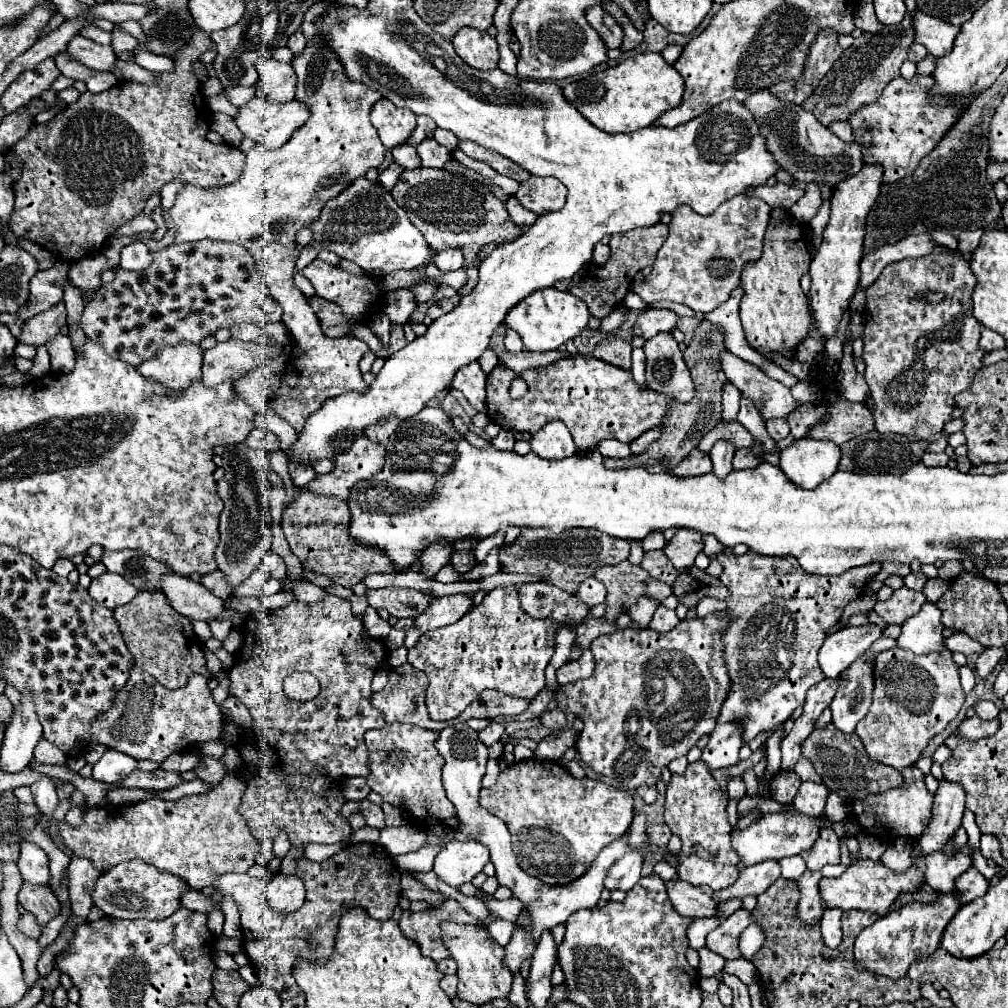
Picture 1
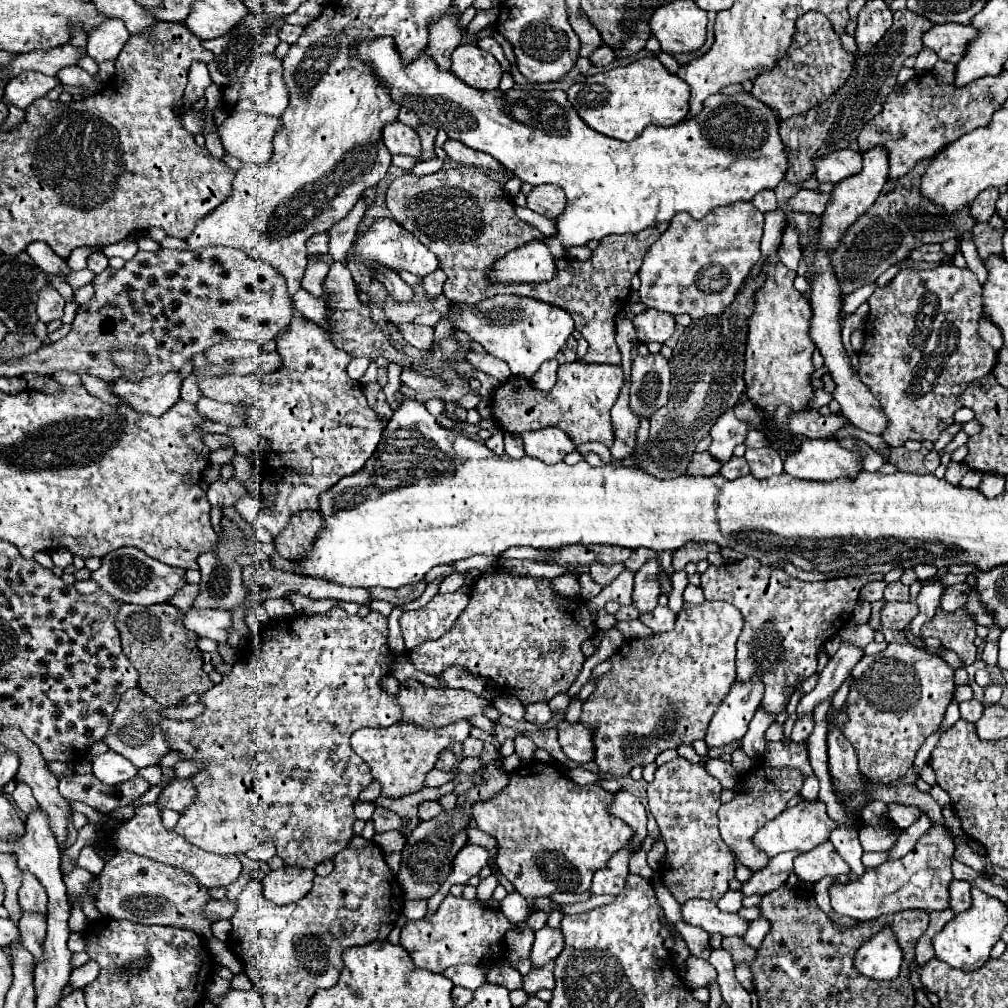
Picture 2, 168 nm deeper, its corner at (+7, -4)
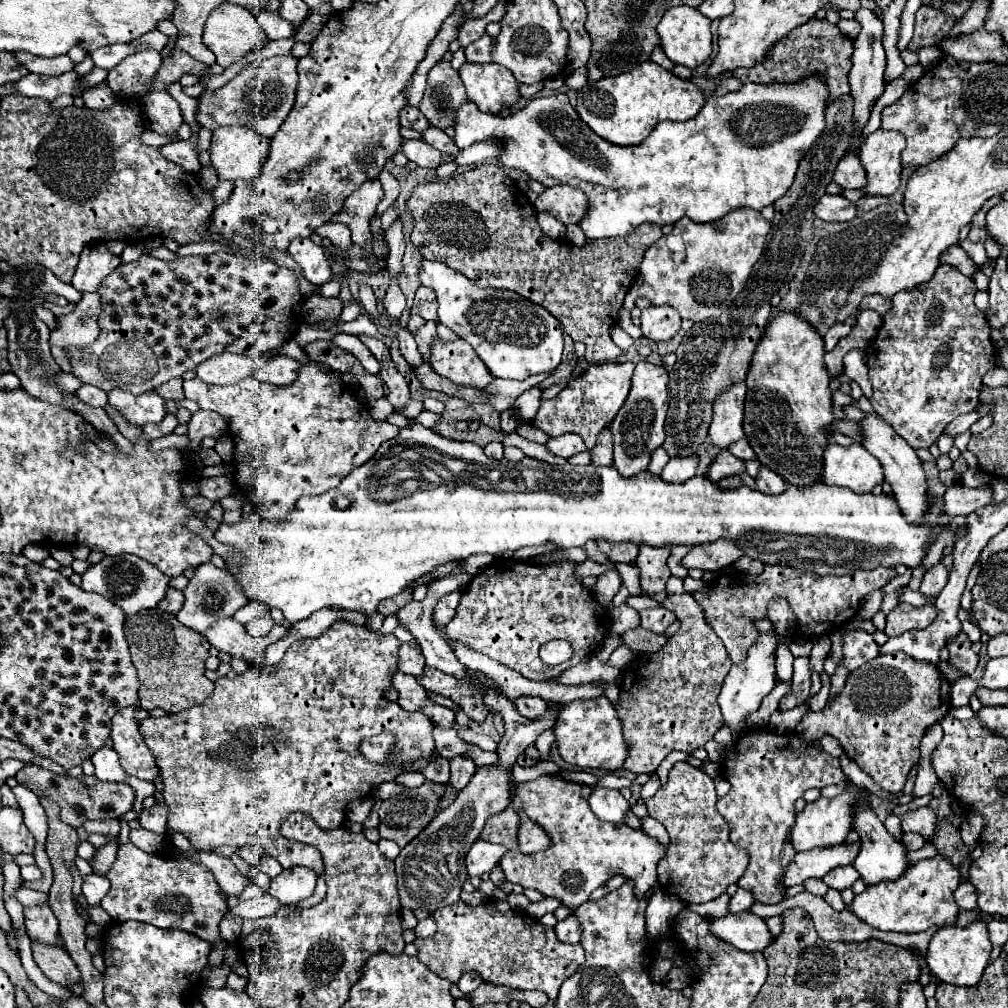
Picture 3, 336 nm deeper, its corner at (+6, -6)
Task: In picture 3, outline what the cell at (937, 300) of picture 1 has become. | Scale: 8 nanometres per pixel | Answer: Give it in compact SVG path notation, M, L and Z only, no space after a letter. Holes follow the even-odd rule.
M939 265L933 279L923 283L923 285L917 285L913 287L911 291L899 291L893 295L891 299L891 309L883 315L883 325L873 341L873 345L869 347L869 353L867 353L867 367L869 367L869 381L873 385L873 395L871 395L871 405L873 409L891 425L895 427L895 431L913 447L913 449L919 449L919 447L931 447L933 443L937 443L937 439L941 437L943 429L947 427L947 423L951 423L955 417L963 415L963 413L971 413L975 411L975 407L979 405L979 389L981 389L981 379L983 375L995 367L995 345L991 341L991 327L987 325L987 319L985 319L985 313L981 309L975 307L973 303L973 297L975 297L975 283L971 277L959 273L953 265Z

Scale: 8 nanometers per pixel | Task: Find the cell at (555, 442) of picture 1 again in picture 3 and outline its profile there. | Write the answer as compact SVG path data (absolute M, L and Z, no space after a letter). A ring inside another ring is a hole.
M567 433L567 435L559 435L559 437L553 437L545 443L545 447L553 453L553 455L559 455L563 459L569 459L573 457L575 453L581 453L585 451L585 443L579 435L575 433Z

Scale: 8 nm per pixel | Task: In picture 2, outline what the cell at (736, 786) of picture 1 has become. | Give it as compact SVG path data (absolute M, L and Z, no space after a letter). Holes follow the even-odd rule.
M710 759L710 761L706 761L704 767L706 767L706 771L710 775L714 775L722 783L724 789L734 789L736 787L738 775L736 775L736 771L734 771L734 767L730 763L726 763L722 759Z

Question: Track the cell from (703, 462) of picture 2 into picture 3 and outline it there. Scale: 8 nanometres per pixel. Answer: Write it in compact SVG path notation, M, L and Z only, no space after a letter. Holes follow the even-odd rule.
M723 449L723 451L713 459L713 463L709 465L707 477L709 477L713 483L717 483L719 479L723 479L723 477L727 477L727 475L731 475L731 473L743 473L743 471L745 471L743 461L737 459L737 457L733 457L727 449Z

